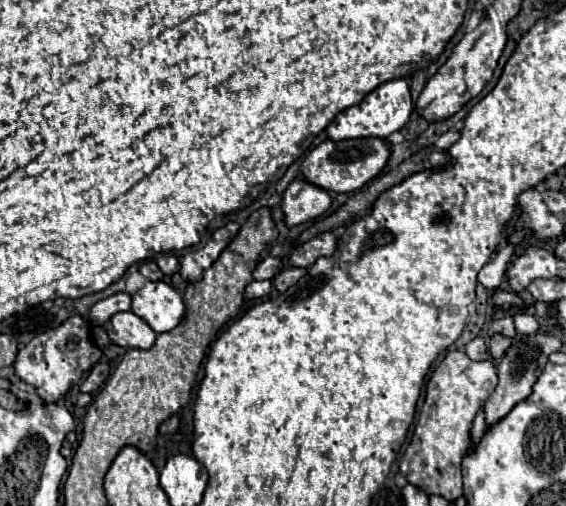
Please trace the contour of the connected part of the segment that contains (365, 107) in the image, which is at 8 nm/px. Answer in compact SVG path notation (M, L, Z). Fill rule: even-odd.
M405 78L399 80L389 80L387 84L381 84L373 92L369 92L361 104L351 106L335 116L335 120L327 126L327 136L331 140L347 140L347 138L387 138L391 132L401 130L405 122L409 120L413 112L413 100L411 100L411 90Z

